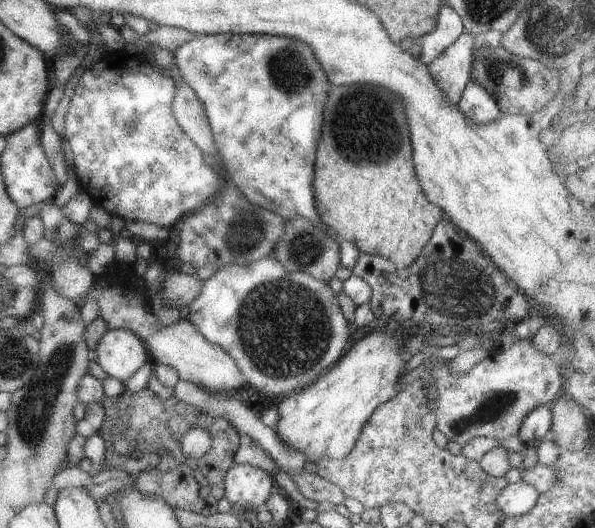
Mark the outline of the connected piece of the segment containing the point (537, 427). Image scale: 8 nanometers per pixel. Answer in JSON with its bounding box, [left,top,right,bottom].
[518,404,552,446]

